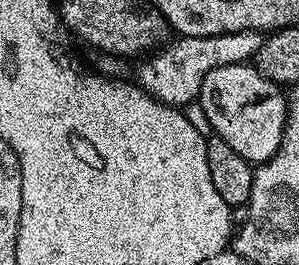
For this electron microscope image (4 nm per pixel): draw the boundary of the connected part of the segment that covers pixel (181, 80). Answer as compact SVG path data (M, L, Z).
M245 30L207 38L175 37L167 41L157 52L151 53L149 57L142 60L147 62L142 62L138 66L137 85L167 106L186 108L189 102L193 103L197 99L200 84L204 84L204 76L208 76L212 68L237 62L245 63L253 59L263 39L263 35L257 30Z

